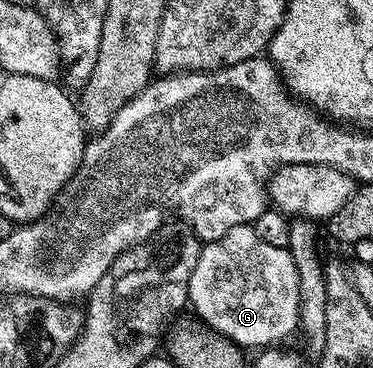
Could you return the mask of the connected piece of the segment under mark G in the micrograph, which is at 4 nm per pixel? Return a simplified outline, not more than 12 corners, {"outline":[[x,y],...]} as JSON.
{"outline":[[252,224],[201,247],[188,304],[241,349],[296,332],[298,270]]}

